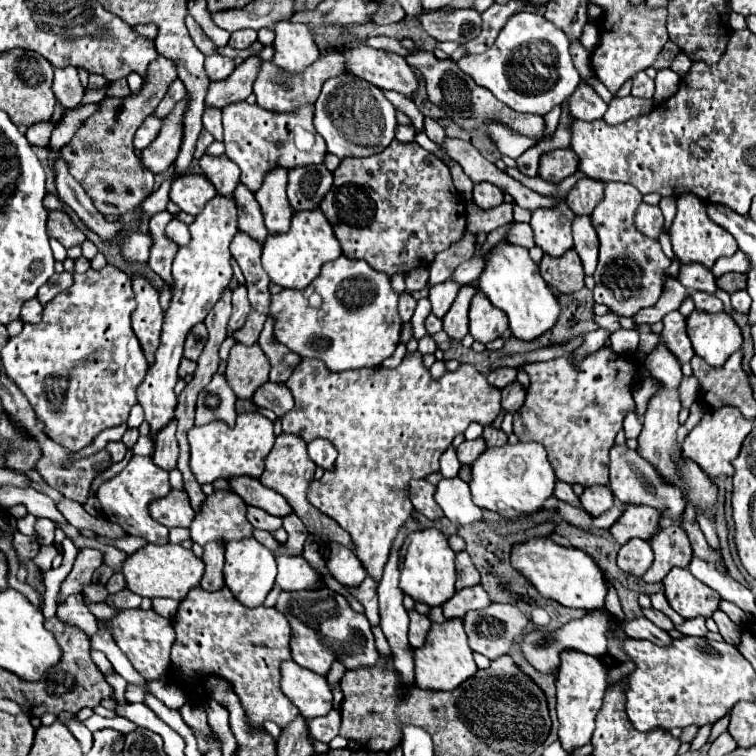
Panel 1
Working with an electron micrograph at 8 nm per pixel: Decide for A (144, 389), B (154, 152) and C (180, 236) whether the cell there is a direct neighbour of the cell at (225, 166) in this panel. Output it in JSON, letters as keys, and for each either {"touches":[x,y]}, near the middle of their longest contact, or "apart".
{"A":{"touches":[224,195]},"B":"apart","C":"apart"}

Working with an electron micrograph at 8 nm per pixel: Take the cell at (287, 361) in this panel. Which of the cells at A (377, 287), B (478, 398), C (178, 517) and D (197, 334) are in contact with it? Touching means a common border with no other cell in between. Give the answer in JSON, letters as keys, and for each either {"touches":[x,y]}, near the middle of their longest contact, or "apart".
{"A":{"touches":[284,344]},"B":{"touches":[294,370]},"C":"apart","D":"apart"}

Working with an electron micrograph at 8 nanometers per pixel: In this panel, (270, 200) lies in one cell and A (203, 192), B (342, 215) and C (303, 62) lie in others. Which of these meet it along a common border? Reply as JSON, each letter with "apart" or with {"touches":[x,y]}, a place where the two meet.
{"A":"apart","B":"apart","C":"apart"}

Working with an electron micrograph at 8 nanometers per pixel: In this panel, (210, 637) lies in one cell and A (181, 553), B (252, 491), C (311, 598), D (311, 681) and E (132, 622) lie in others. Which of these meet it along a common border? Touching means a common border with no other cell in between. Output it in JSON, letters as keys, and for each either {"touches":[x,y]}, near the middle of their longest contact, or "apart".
{"A":{"touches":[188,592]},"B":"apart","C":{"touches":[289,627]},"D":{"touches":[282,689]},"E":{"touches":[174,640]}}

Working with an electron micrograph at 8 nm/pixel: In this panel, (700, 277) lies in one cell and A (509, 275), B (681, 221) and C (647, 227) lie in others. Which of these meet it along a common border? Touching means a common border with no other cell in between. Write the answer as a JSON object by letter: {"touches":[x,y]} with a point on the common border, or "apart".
{"A":"apart","B":{"touches":[698,264]},"C":"apart"}

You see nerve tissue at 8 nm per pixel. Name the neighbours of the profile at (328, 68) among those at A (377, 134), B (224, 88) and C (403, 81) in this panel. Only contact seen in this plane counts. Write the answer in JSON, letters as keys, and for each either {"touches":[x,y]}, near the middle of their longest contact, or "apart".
{"A":{"touches":[327,80]},"B":{"touches":[255,76]},"C":{"touches":[346,60]}}

